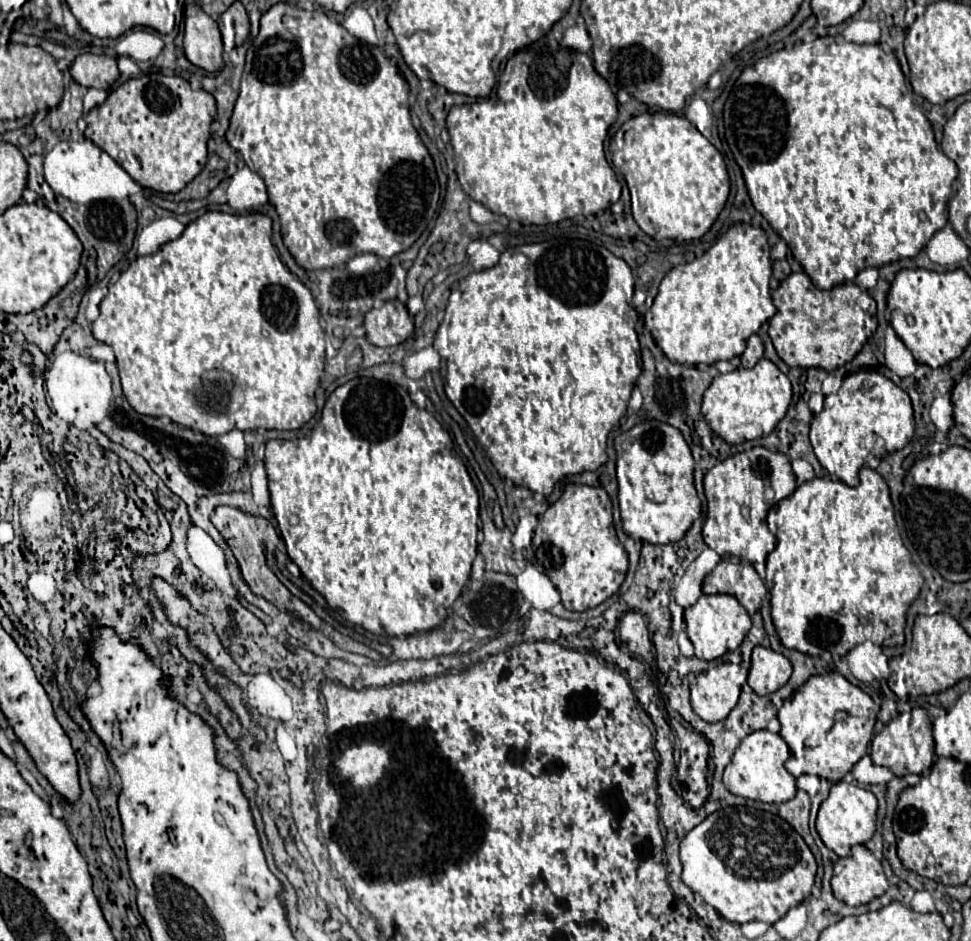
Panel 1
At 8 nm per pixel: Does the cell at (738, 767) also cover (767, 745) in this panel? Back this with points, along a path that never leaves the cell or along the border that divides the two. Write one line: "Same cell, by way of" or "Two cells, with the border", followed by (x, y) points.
Same cell, by way of (758, 755)

